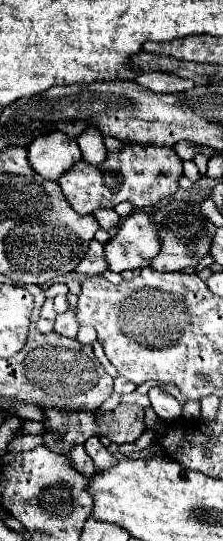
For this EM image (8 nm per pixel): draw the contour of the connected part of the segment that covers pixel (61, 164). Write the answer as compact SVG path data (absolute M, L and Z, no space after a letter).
M51 132L47 136L35 138L27 146L27 160L31 168L47 180L57 182L65 170L81 160L81 150L77 140L63 132Z

